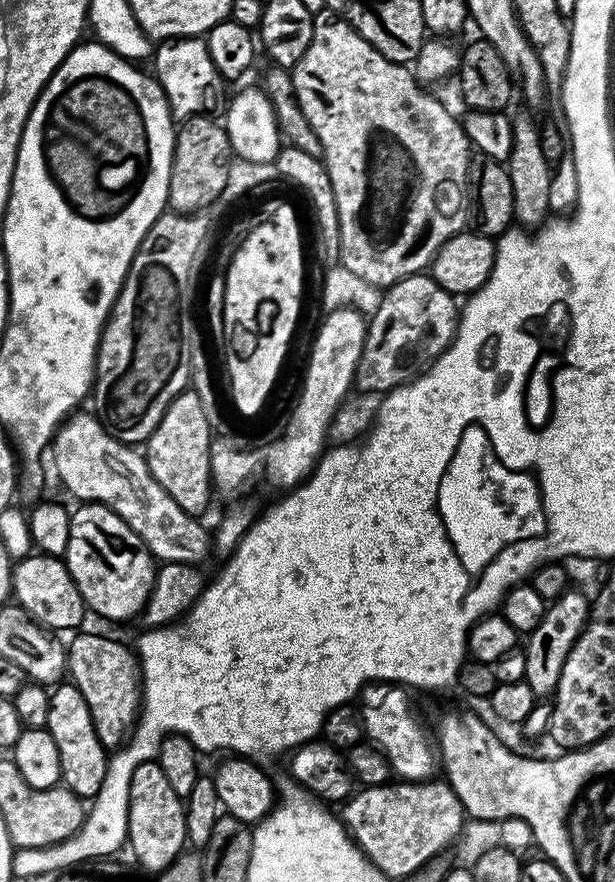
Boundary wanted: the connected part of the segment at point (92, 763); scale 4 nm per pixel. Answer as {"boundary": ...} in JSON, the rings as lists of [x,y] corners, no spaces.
{"boundary":[[[65,682],[61,688],[51,689],[46,727],[54,738],[54,746],[58,746],[63,787],[68,788],[75,796],[95,798],[98,790],[102,790],[102,782],[106,778],[109,753],[102,746],[102,742],[98,742],[98,734],[94,730],[90,710],[75,684]]]}

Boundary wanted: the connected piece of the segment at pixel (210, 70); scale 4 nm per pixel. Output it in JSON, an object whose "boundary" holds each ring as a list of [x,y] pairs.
{"boundary":[[[178,36],[174,40],[159,41],[154,48],[155,60],[154,79],[164,91],[173,121],[183,122],[192,116],[215,113],[215,108],[220,103],[225,103],[226,81],[221,76],[218,66],[214,66],[214,58],[210,58],[207,39],[198,36]]]}

